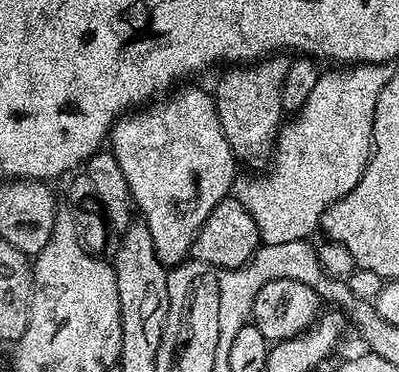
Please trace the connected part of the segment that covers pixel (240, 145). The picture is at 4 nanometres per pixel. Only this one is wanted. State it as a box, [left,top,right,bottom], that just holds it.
[214,54,290,170]

